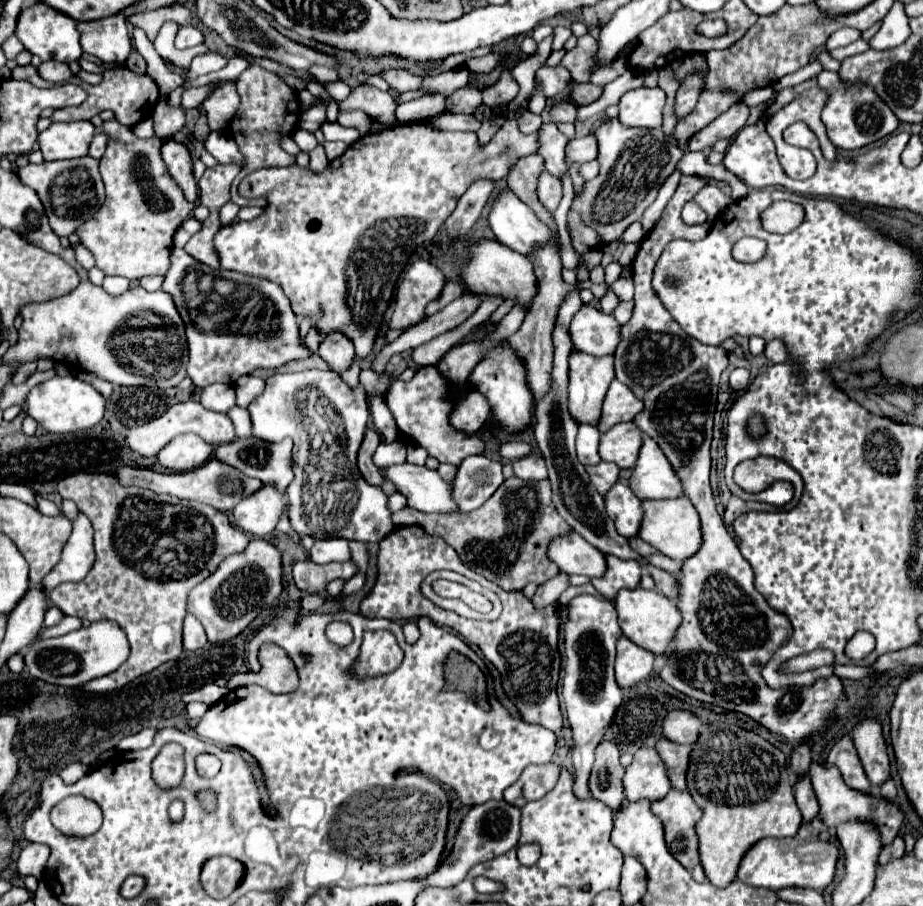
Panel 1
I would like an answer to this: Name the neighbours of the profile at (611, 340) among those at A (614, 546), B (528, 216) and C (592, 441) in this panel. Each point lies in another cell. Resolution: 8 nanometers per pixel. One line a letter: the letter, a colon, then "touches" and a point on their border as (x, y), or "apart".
A: touches (570, 325)
B: apart
C: apart

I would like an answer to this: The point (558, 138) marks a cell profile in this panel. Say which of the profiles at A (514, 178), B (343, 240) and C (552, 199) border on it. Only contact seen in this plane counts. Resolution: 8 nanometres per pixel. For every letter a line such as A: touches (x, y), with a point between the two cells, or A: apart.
A: touches (542, 158)
B: touches (537, 141)
C: touches (551, 174)

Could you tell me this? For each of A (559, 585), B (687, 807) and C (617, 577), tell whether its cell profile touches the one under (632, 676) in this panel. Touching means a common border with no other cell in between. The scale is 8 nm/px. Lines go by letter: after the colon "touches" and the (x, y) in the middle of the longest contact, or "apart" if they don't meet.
A: apart
B: apart
C: apart

